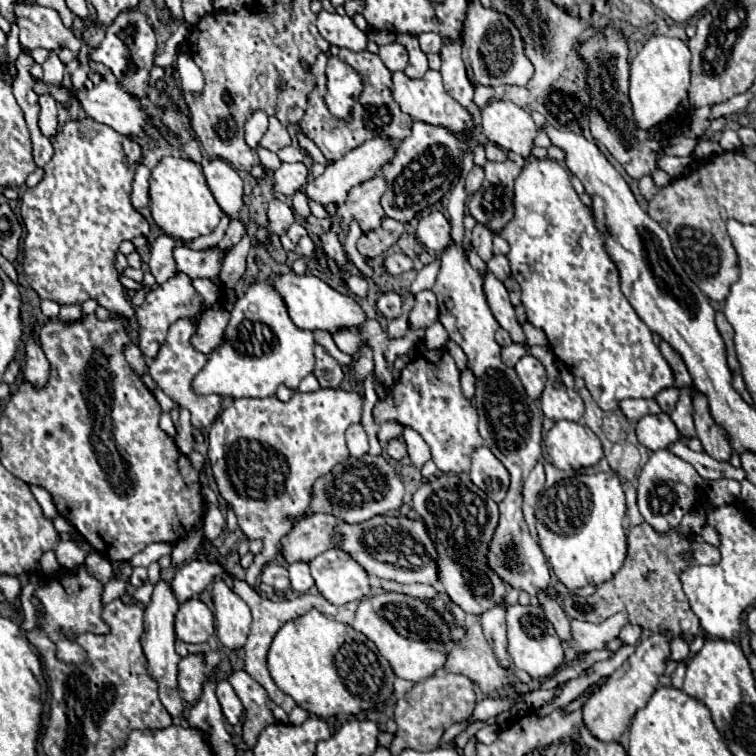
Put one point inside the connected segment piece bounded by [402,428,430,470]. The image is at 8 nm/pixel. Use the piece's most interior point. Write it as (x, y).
(418, 451)

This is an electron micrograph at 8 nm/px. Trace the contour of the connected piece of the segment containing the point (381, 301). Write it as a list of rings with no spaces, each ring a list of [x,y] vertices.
[[[394,290],[380,292],[380,296],[376,300],[378,312],[388,320],[396,320],[396,318],[402,316],[402,304],[404,304],[404,298]]]

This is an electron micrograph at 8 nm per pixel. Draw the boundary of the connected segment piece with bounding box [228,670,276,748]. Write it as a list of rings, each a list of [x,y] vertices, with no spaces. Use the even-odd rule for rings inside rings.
[[[234,670],[228,676],[228,682],[232,684],[234,692],[244,704],[246,720],[242,728],[242,740],[252,748],[256,744],[258,734],[264,730],[264,726],[270,726],[276,722],[270,710],[272,702],[266,690],[246,670]]]

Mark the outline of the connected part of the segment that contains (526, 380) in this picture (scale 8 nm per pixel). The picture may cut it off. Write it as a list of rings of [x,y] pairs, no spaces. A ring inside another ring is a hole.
[[[526,354],[516,366],[516,372],[528,392],[530,398],[540,398],[544,384],[546,384],[546,370],[542,366],[542,362],[530,354]]]

